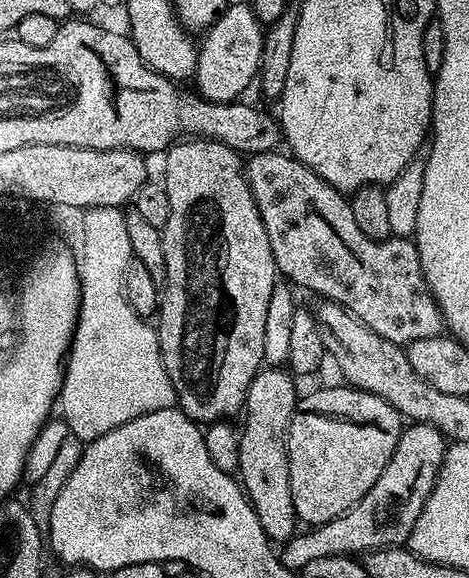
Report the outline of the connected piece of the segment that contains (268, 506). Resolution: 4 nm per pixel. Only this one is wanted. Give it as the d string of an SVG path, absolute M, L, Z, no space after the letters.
M262 368L258 370L257 374L251 380L249 391L245 393L245 404L243 407L243 419L245 418L245 423L240 423L239 426L239 437L241 439L241 443L239 444L239 481L244 489L246 498L249 499L249 503L253 505L254 512L259 516L262 535L264 535L268 541L270 538L271 541L277 542L276 544L284 544L288 542L299 526L299 519L295 512L295 504L291 500L291 482L289 480L289 465L287 464L287 448L285 447L285 437L287 436L287 428L289 427L289 417L291 417L293 411L296 410L299 401L297 386L293 381L295 381L294 375L285 368Z

